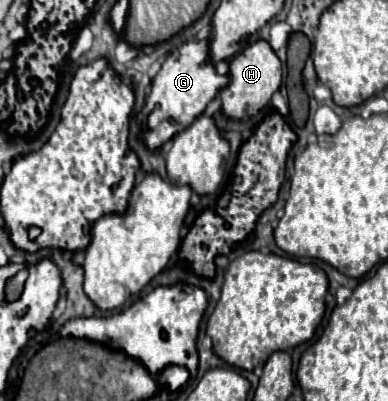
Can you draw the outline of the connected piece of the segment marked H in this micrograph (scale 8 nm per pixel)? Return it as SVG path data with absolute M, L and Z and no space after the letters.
M259 39L253 45L249 45L247 49L243 49L237 57L231 59L231 63L229 63L229 77L231 77L231 81L219 93L221 101L223 101L221 109L229 117L249 119L255 113L259 113L259 109L263 109L271 101L271 95L281 85L283 69L281 69L279 57L271 49L271 45L267 41L263 41L263 39Z

